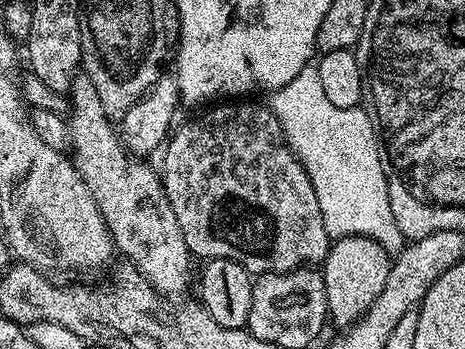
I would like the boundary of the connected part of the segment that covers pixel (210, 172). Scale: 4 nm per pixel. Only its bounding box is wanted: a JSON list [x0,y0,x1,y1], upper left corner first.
[161,99,333,275]

